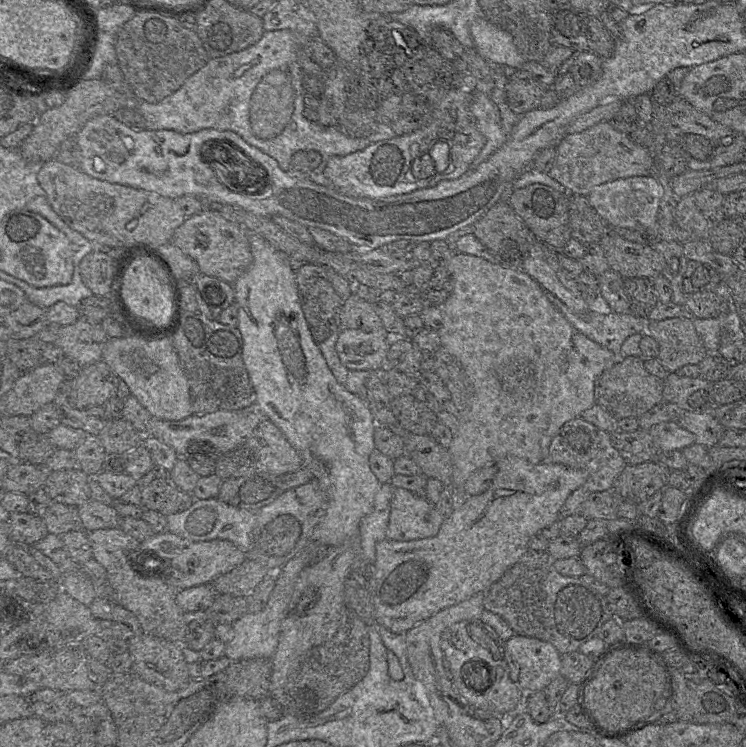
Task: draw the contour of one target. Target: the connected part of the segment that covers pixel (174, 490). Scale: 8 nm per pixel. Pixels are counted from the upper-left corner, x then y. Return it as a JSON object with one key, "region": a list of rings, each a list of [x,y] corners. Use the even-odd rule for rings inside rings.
{"region":[[[154,465],[145,475],[135,478],[144,510],[169,516],[187,510],[195,500],[192,493],[182,491],[175,484],[171,471],[161,466]]]}

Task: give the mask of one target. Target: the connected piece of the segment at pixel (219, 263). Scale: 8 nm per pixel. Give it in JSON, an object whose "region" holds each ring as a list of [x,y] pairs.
{"region":[[[211,210],[190,216],[174,232],[171,243],[191,257],[203,275],[217,277],[233,285],[253,261],[248,231]]]}

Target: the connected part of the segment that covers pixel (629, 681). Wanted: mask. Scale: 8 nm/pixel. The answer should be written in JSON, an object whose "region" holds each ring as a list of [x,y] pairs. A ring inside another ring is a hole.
{"region":[[[620,649],[601,664],[585,689],[584,704],[607,730],[618,731],[649,718],[668,701],[668,683],[663,666],[643,650]]]}

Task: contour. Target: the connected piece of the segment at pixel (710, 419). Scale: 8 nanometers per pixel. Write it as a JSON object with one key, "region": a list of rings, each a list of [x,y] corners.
{"region":[[[683,412],[676,421],[695,435],[696,443],[706,448],[718,445],[726,430],[713,412]]]}

